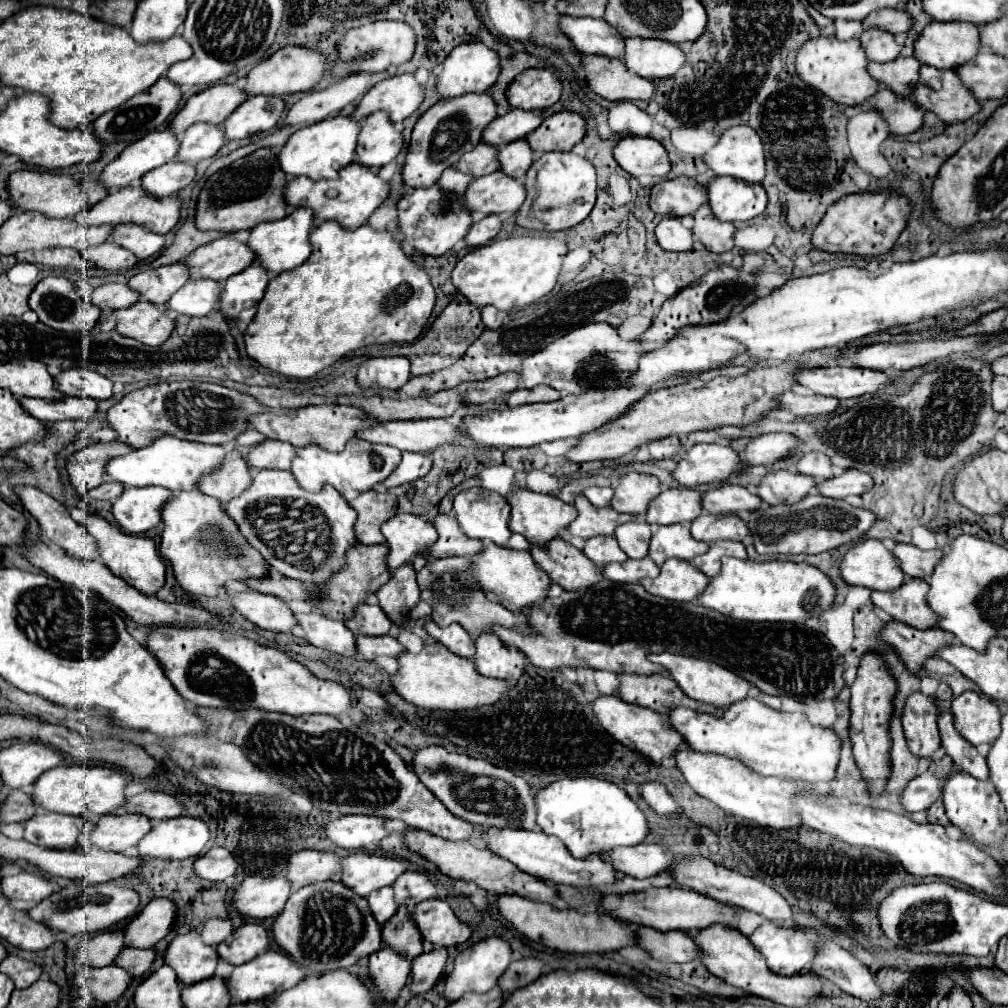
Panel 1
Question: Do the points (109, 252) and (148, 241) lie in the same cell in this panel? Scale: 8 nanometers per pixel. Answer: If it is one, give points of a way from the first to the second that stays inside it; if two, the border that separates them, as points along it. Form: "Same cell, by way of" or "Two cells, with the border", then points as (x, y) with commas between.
Two cells, with the border (110, 240), (118, 244), (118, 246), (126, 247), (126, 250), (131, 250), (136, 255), (136, 258), (139, 258), (140, 263)

